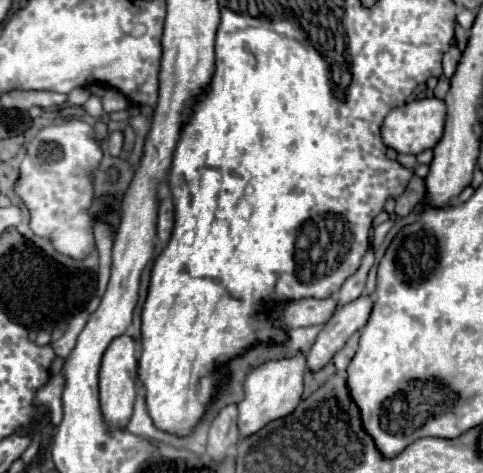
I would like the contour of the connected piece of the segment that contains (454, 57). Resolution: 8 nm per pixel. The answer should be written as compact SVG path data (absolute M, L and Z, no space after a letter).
M449 48L449 50L445 52L445 56L443 56L443 74L445 74L447 78L453 76L455 66L457 66L457 62L459 62L459 56L461 56L459 48Z

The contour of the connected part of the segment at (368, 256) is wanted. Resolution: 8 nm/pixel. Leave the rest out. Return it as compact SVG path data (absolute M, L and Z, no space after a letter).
M368 250L363 257L363 262L359 266L359 270L349 276L349 280L345 280L345 284L341 286L341 290L337 292L337 302L339 306L345 306L347 302L353 302L355 298L359 298L365 292L365 280L367 280L367 272L371 270L371 266L375 264L375 256L372 250Z

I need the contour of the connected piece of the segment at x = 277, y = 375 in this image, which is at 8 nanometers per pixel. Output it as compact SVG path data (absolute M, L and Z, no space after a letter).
M297 354L289 360L275 360L267 362L261 368L253 370L245 380L245 400L237 406L239 408L239 434L241 438L253 436L253 432L259 432L269 420L279 420L281 416L289 416L293 408L301 402L303 394L303 374L307 372L305 356Z

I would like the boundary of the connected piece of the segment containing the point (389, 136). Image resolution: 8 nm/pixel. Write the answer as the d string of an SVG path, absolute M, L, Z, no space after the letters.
M423 98L423 100L415 100L409 102L401 108L395 108L387 114L383 126L381 126L381 134L383 134L383 142L391 148L395 148L397 152L403 154L419 154L423 150L433 148L441 136L443 136L443 126L445 126L445 102L437 100L437 98Z

